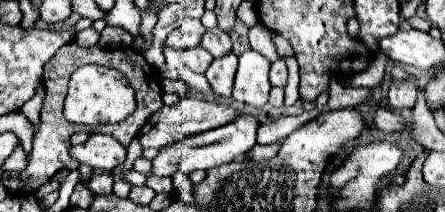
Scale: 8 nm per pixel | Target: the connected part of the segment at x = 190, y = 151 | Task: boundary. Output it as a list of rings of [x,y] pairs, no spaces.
[[[246,112],[246,114],[240,114],[230,124],[224,124],[224,126],[214,128],[214,130],[208,130],[204,134],[186,136],[184,140],[178,140],[178,144],[172,144],[172,146],[160,150],[160,154],[152,160],[152,172],[150,174],[140,174],[136,170],[130,170],[126,174],[126,180],[132,186],[144,186],[148,176],[172,176],[176,170],[184,170],[188,174],[188,172],[194,172],[194,170],[210,170],[210,168],[228,164],[232,160],[238,160],[252,146],[256,146],[256,130],[258,130],[258,126],[260,126],[258,116]]]

